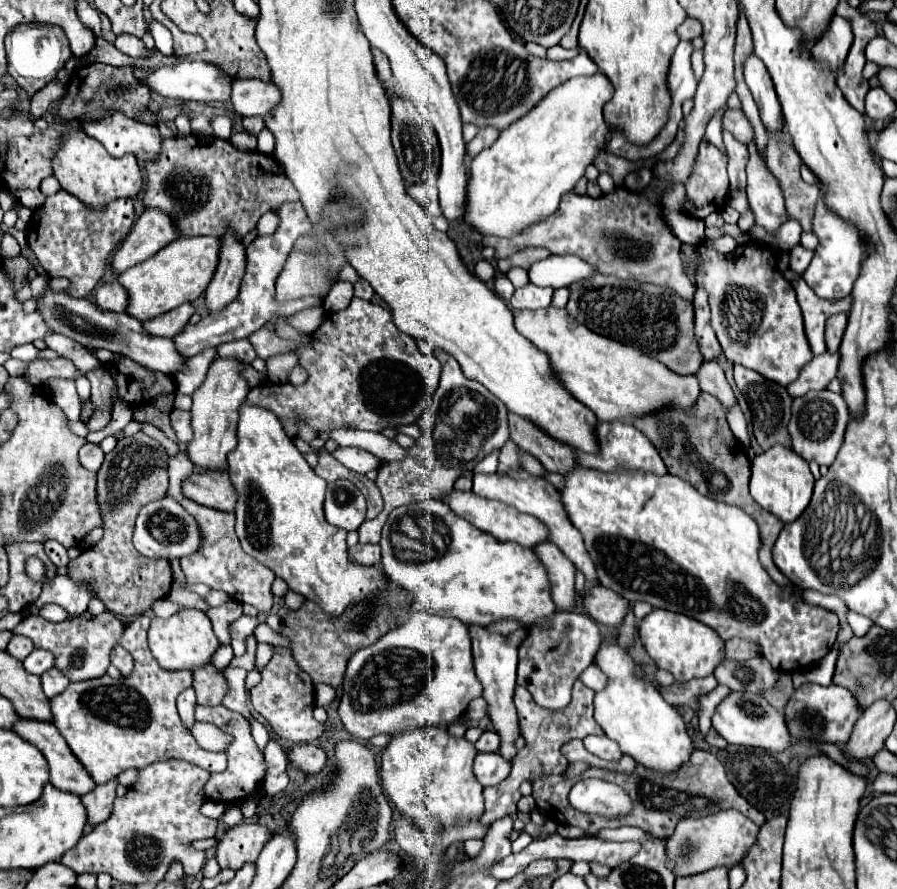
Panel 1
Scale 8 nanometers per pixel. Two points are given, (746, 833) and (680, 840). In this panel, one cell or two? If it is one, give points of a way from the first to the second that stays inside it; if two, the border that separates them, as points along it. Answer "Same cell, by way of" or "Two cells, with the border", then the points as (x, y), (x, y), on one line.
Same cell, by way of (691, 832)

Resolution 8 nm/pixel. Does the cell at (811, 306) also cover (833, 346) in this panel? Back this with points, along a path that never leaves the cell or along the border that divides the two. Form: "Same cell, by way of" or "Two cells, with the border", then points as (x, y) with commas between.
Two cells, with the border (827, 351), (827, 343), (825, 343), (824, 338), (824, 330), (827, 321), (833, 315), (838, 315), (842, 312), (848, 314)

